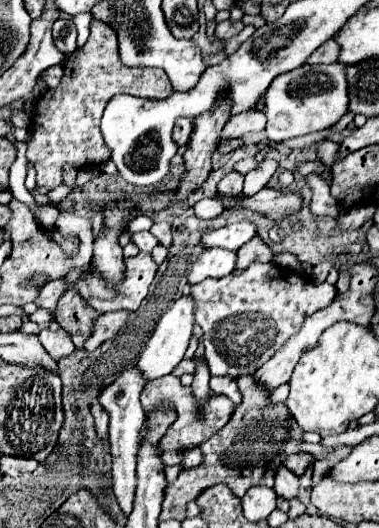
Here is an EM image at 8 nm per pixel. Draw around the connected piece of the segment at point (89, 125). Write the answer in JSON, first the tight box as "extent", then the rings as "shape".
{"extent":[26,18,170,190],"shape":[[[92,18],[88,42],[80,50],[76,50],[74,60],[64,64],[62,82],[56,88],[48,90],[38,102],[38,118],[34,118],[34,122],[32,122],[32,140],[28,142],[28,150],[26,150],[26,158],[34,164],[36,174],[38,174],[38,186],[46,186],[50,190],[60,186],[62,184],[62,166],[68,162],[78,168],[94,168],[94,166],[100,166],[102,162],[110,160],[110,150],[106,150],[106,142],[100,132],[100,118],[102,118],[106,104],[116,94],[130,94],[130,96],[138,96],[138,98],[162,100],[170,94],[170,80],[166,78],[166,72],[160,68],[126,68],[120,62],[116,32],[106,22]]]}

